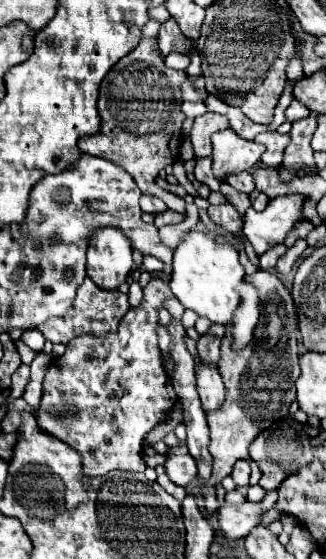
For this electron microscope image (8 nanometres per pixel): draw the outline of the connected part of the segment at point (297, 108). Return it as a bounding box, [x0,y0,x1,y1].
[285,97,309,121]

